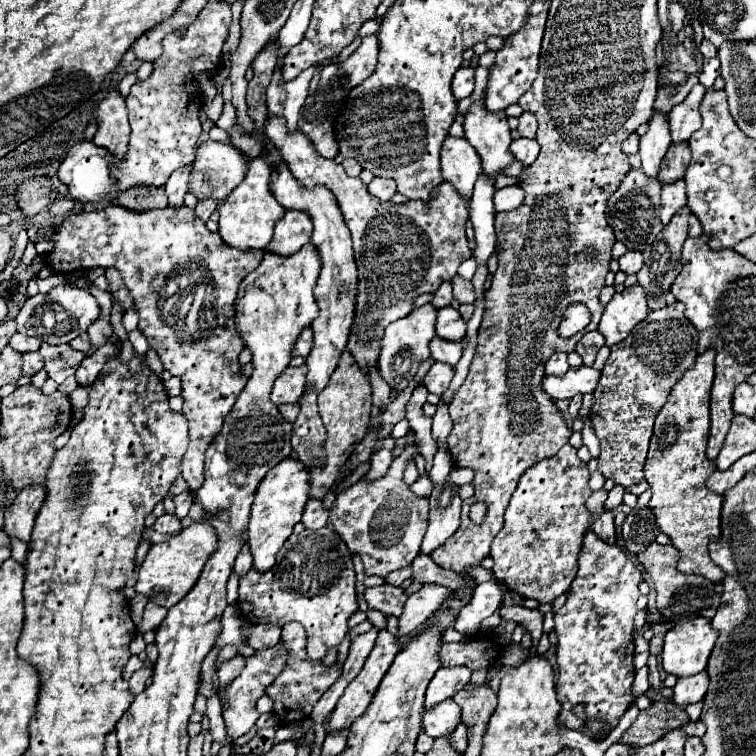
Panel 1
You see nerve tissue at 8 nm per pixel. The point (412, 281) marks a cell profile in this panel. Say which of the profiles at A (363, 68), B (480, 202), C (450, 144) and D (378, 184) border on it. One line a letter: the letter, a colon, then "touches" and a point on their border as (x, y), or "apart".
A: touches (313, 145)
B: touches (468, 209)
C: touches (456, 189)
D: touches (374, 195)

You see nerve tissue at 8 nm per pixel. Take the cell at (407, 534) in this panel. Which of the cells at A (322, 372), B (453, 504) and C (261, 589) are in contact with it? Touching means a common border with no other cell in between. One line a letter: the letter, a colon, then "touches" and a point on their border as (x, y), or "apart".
A: apart
B: touches (427, 524)
C: touches (341, 539)

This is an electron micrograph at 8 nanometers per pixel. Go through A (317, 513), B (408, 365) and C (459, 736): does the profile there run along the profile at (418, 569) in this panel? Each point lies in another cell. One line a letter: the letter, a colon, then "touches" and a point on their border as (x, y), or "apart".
A: apart
B: apart
C: apart

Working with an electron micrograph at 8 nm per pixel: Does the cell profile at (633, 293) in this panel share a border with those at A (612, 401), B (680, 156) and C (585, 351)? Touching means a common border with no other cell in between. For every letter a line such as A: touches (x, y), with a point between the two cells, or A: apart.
A: touches (631, 330)
B: apart
C: touches (601, 335)

